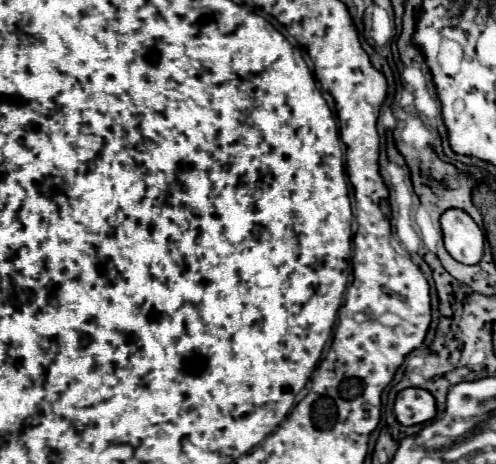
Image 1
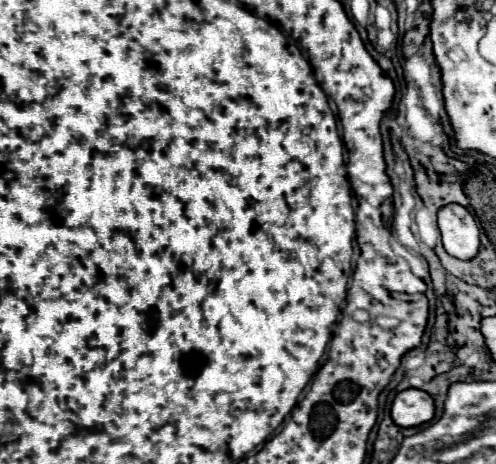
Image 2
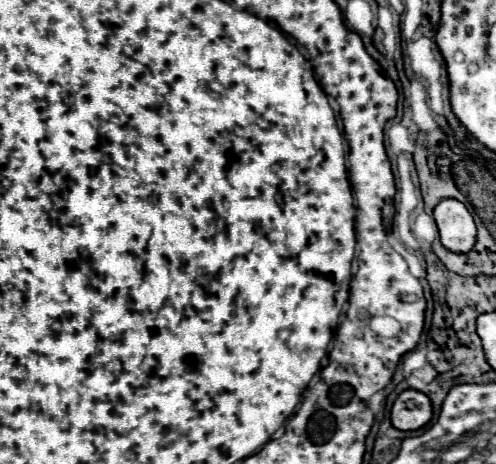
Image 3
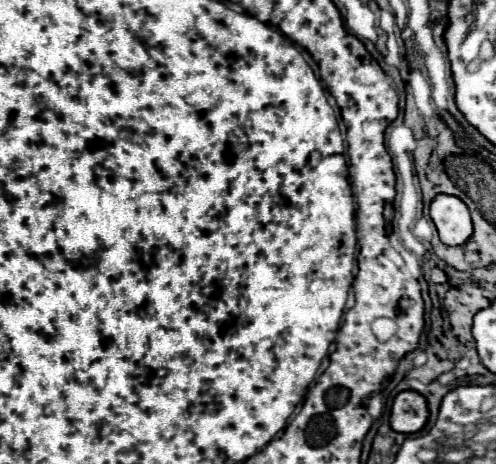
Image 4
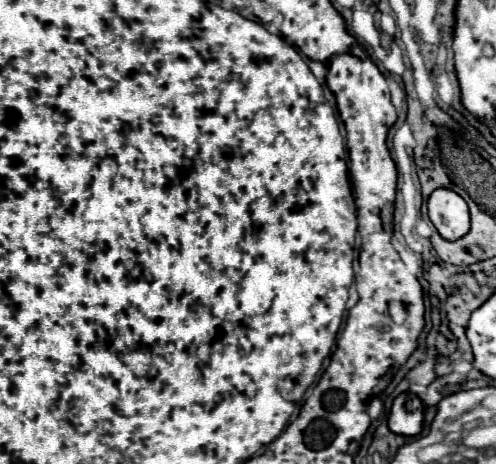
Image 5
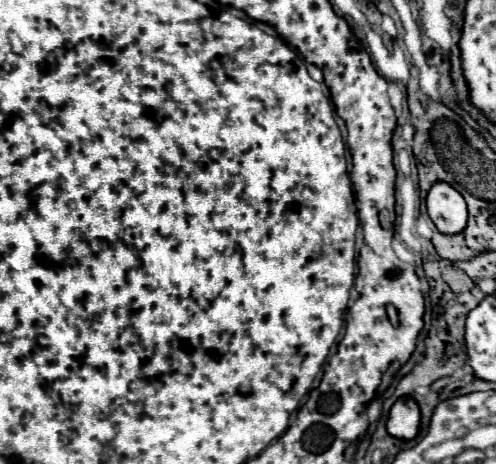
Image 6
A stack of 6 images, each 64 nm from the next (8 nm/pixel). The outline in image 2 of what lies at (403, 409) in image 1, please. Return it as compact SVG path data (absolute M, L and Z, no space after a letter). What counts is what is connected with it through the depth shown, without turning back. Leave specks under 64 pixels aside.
M408 388L394 398L392 420L402 428L420 426L434 418L434 400L428 392Z

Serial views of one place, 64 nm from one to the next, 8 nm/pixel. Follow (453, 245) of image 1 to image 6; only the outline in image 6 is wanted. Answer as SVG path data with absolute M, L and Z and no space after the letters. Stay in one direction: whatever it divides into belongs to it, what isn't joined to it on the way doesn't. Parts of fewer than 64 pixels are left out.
M436 182L426 198L428 216L436 224L436 228L444 234L464 232L468 222L466 202L460 192L456 192L446 182Z

